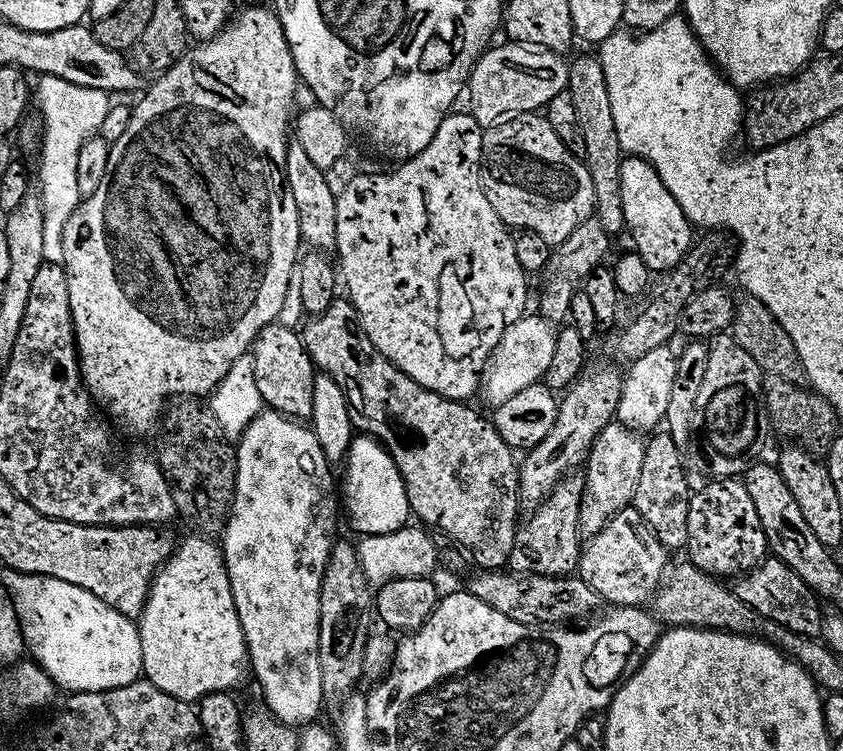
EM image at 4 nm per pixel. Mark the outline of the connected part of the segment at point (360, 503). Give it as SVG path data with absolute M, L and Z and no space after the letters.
M367 434L357 435L342 471L342 508L348 511L349 522L361 537L394 535L409 527L410 505L404 491L404 479L394 458L379 440Z

